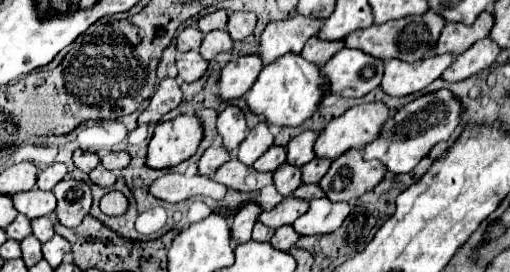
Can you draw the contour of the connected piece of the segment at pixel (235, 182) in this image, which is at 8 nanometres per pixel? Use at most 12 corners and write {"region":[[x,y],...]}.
{"region":[[239,160],[225,162],[215,182],[237,192],[257,192],[273,184]]}

